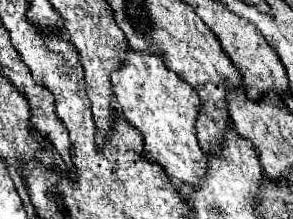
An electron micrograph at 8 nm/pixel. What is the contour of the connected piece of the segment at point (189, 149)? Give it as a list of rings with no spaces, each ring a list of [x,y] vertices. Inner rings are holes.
[[[129,49],[123,67],[111,75],[111,81],[123,117],[143,135],[145,157],[151,157],[181,183],[193,187],[201,183],[207,175],[207,163],[195,135],[195,121],[199,117],[199,95],[173,71],[163,67],[163,59],[137,53],[133,49]]]

